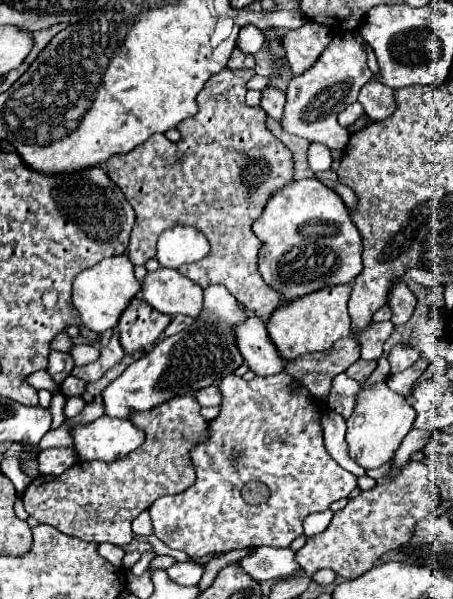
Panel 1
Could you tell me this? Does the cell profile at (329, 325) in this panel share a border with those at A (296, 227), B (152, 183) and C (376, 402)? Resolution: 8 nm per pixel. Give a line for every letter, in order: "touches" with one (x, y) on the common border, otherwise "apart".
A: touches (315, 291)
B: touches (272, 313)
C: apart

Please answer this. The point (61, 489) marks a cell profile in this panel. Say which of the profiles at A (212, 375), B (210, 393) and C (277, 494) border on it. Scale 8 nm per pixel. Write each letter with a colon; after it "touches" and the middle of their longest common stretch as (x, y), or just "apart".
A: touches (160, 404)
B: touches (196, 400)
C: touches (193, 468)

